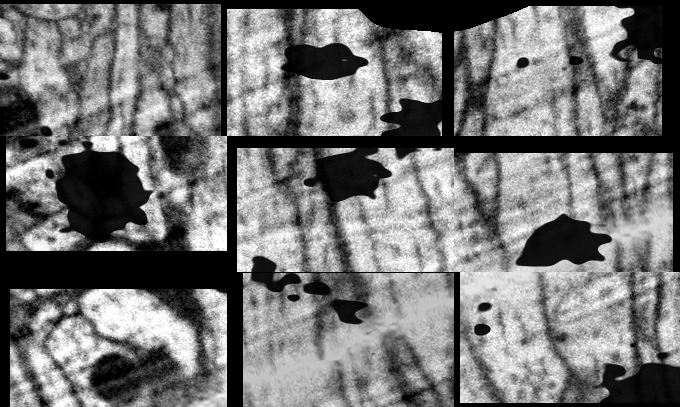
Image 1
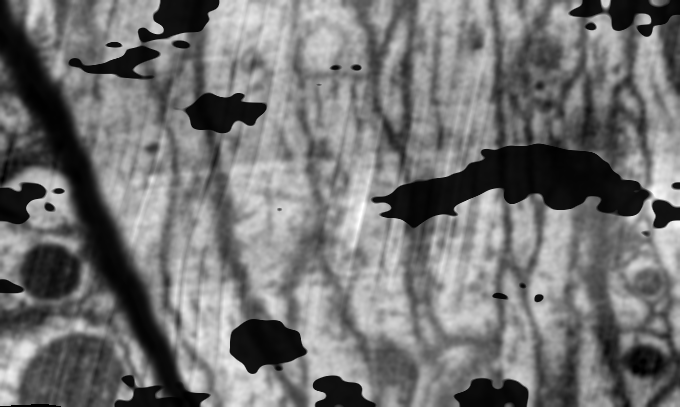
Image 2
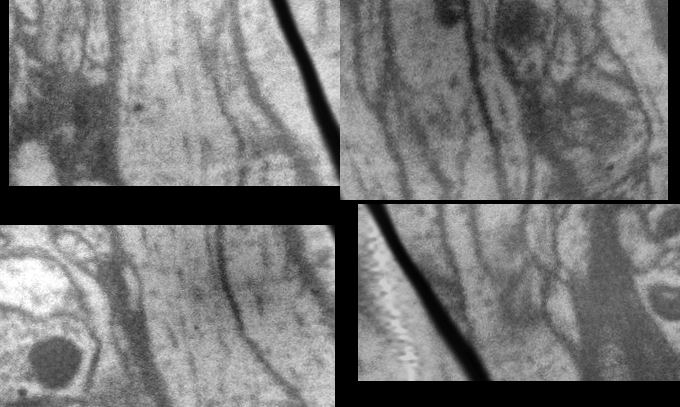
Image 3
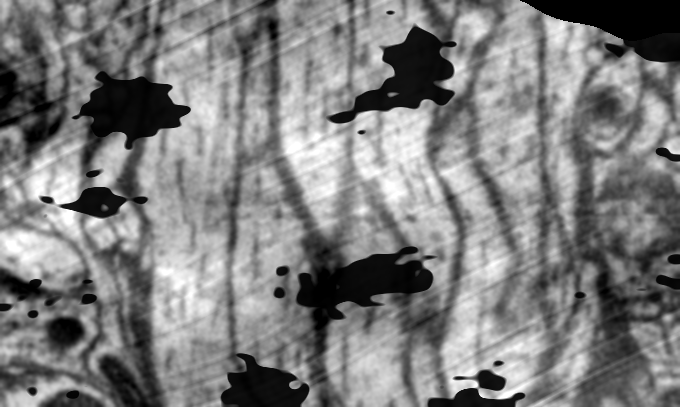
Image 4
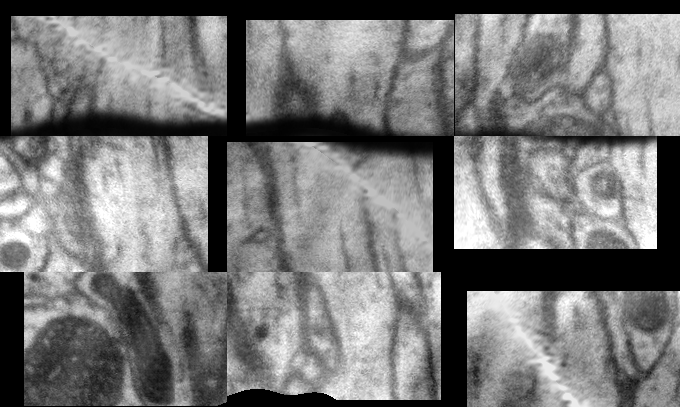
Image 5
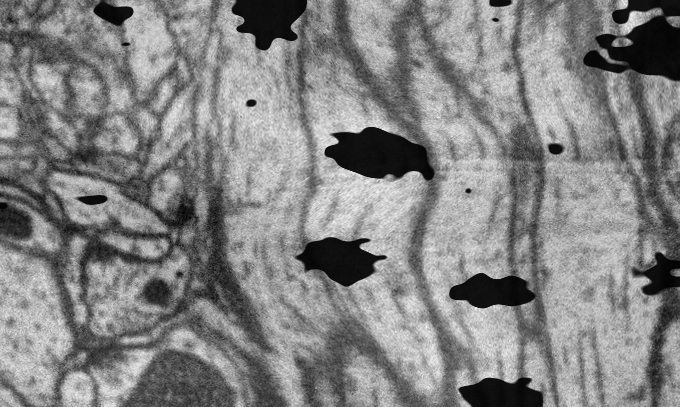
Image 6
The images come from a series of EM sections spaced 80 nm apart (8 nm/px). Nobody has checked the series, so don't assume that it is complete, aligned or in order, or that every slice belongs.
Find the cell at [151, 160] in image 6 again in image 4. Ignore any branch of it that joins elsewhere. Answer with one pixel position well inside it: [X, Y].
[106, 164]

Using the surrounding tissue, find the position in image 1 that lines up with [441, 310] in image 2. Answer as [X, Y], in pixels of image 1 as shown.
[574, 338]

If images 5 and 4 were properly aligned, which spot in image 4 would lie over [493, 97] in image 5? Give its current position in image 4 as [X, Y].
[563, 141]

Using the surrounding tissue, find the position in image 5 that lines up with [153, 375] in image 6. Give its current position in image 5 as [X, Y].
[45, 337]

